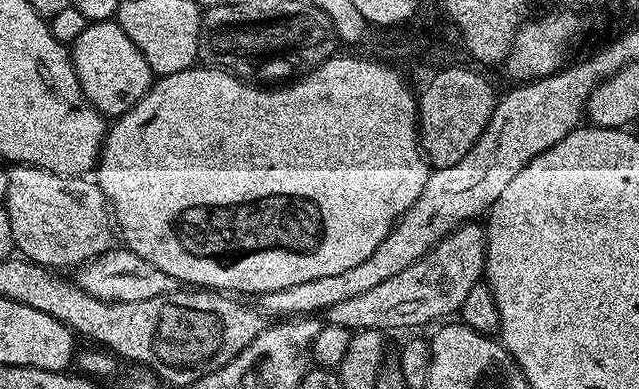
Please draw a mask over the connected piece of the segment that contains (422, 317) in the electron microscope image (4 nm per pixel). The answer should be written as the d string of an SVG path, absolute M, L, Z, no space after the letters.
M478 221L466 223L441 239L420 261L408 265L408 269L400 269L396 277L388 277L388 281L380 281L380 285L365 293L330 306L324 317L327 323L353 332L376 329L383 333L389 332L388 329L418 327L434 319L446 319L460 311L468 289L483 278L485 270L486 228Z

